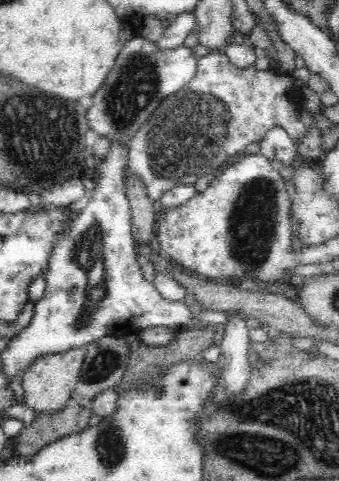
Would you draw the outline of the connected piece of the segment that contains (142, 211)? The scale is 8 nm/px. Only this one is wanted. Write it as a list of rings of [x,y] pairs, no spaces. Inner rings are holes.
[[[127,172],[126,199],[130,202],[132,214],[132,235],[135,242],[146,245],[155,240],[154,223],[158,213],[158,202],[150,200],[146,190],[146,184]]]

